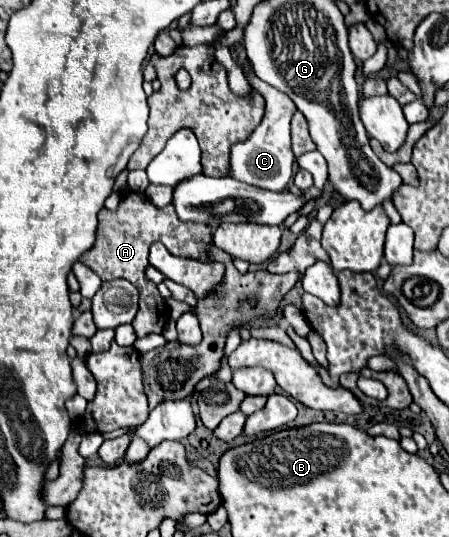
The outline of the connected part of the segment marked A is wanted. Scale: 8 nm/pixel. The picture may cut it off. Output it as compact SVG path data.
M129 192L127 196L121 196L119 208L115 212L103 208L99 212L99 226L97 226L97 240L91 250L79 256L79 262L89 266L95 274L101 276L101 280L113 280L113 278L125 278L133 282L139 292L139 312L133 320L133 328L137 336L147 334L161 334L165 320L161 318L161 296L157 296L155 286L147 280L145 268L149 266L149 248L153 242L163 242L165 248L171 254L177 256L193 256L193 260L209 262L209 246L213 244L213 232L207 224L197 222L181 222L177 218L177 212L173 204L165 208L157 208L151 204L151 200L145 194Z

